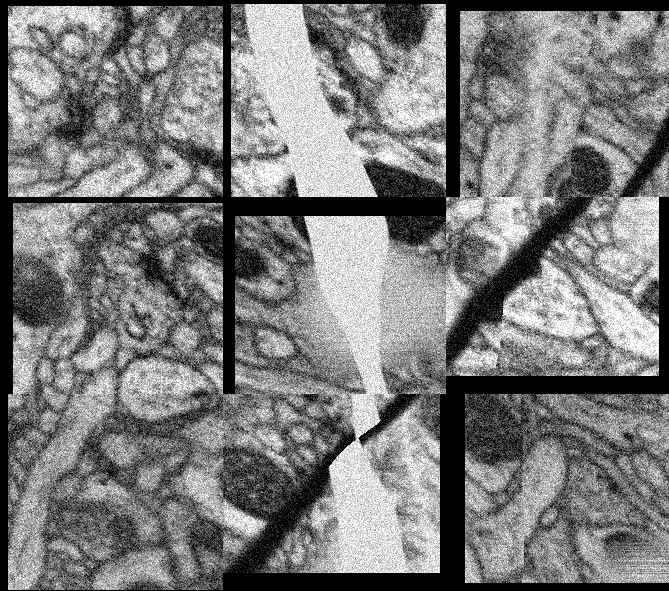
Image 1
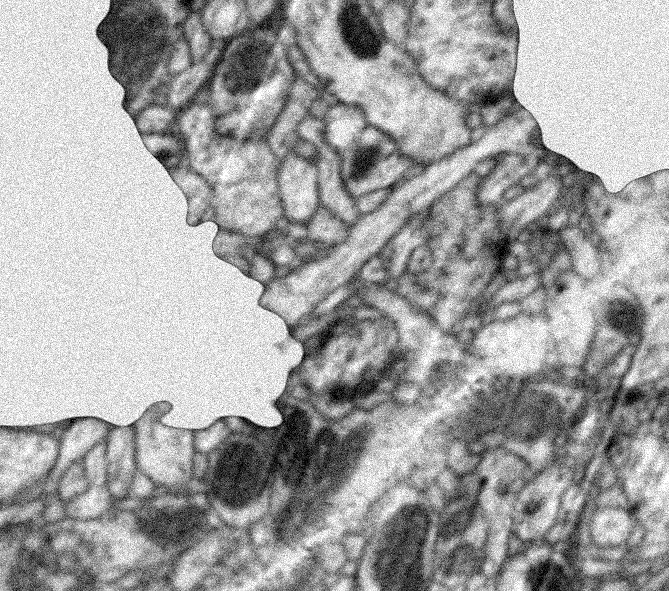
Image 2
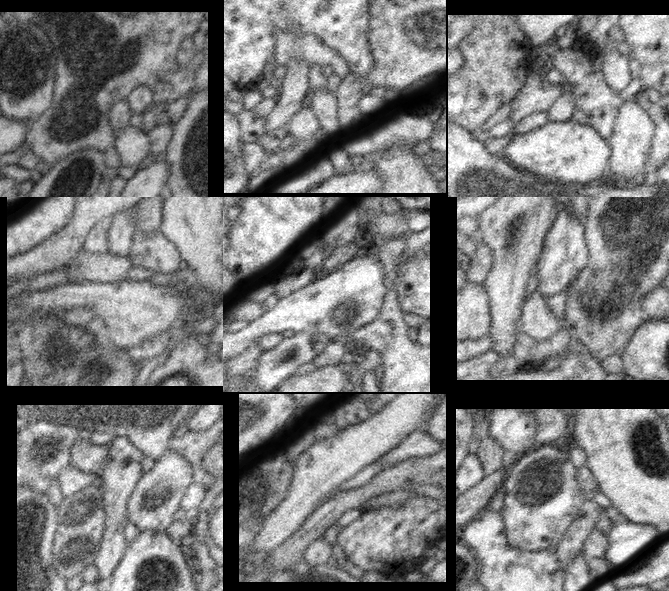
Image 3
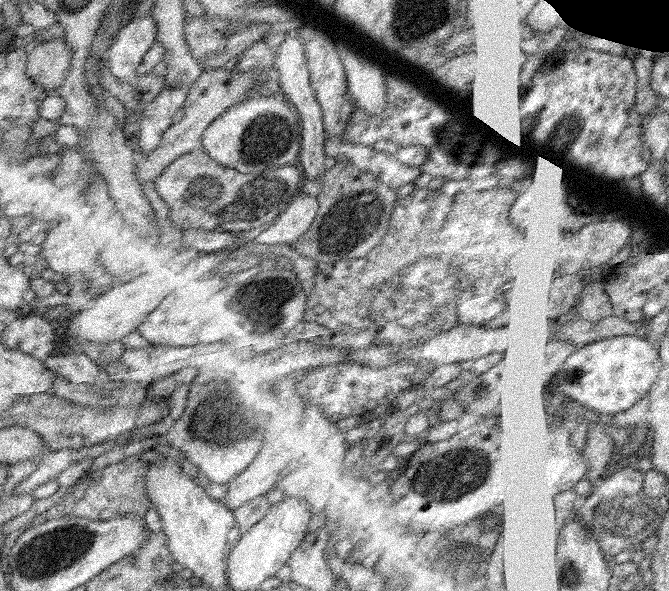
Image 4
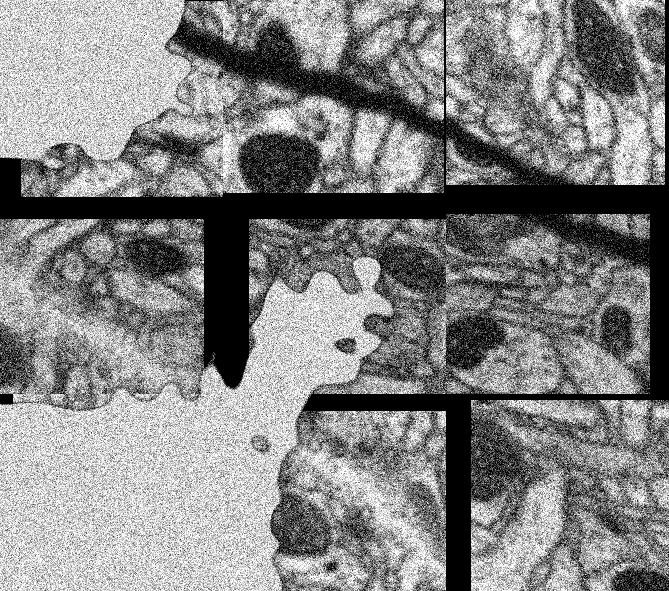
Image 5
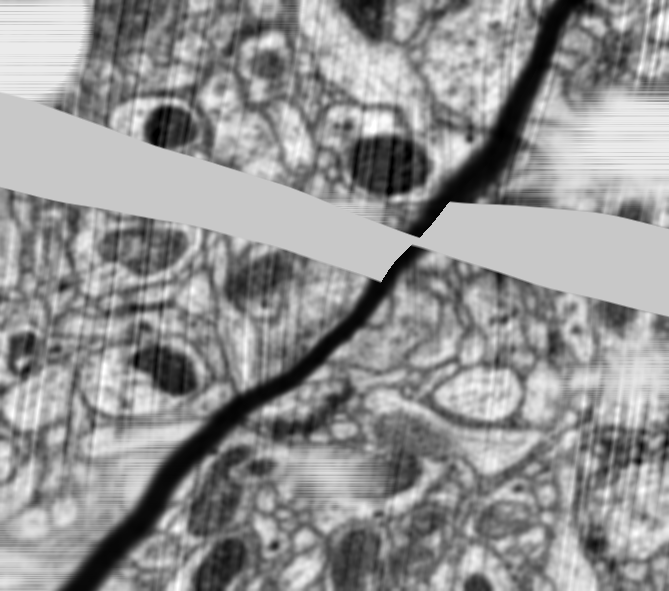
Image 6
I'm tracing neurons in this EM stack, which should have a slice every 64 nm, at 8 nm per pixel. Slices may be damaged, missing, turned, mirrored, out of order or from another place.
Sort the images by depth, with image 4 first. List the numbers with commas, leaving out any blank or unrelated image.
4, 1, 5, 6, 3, 2

